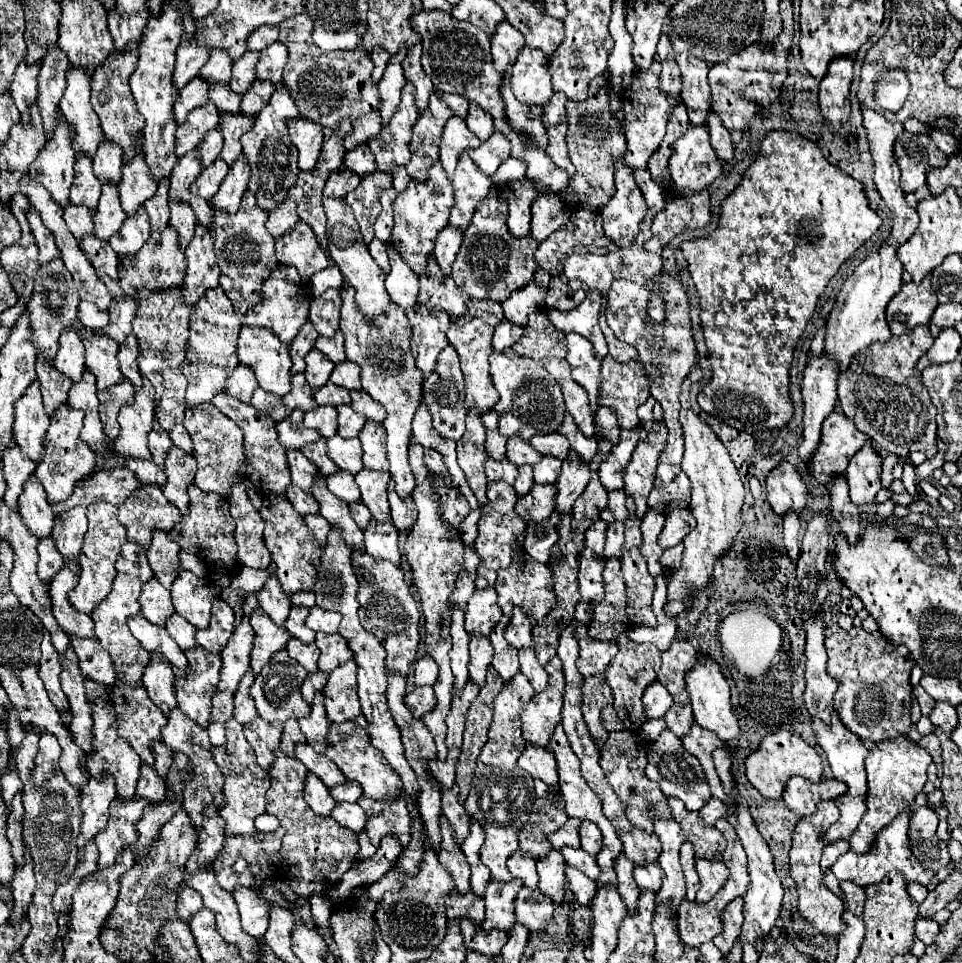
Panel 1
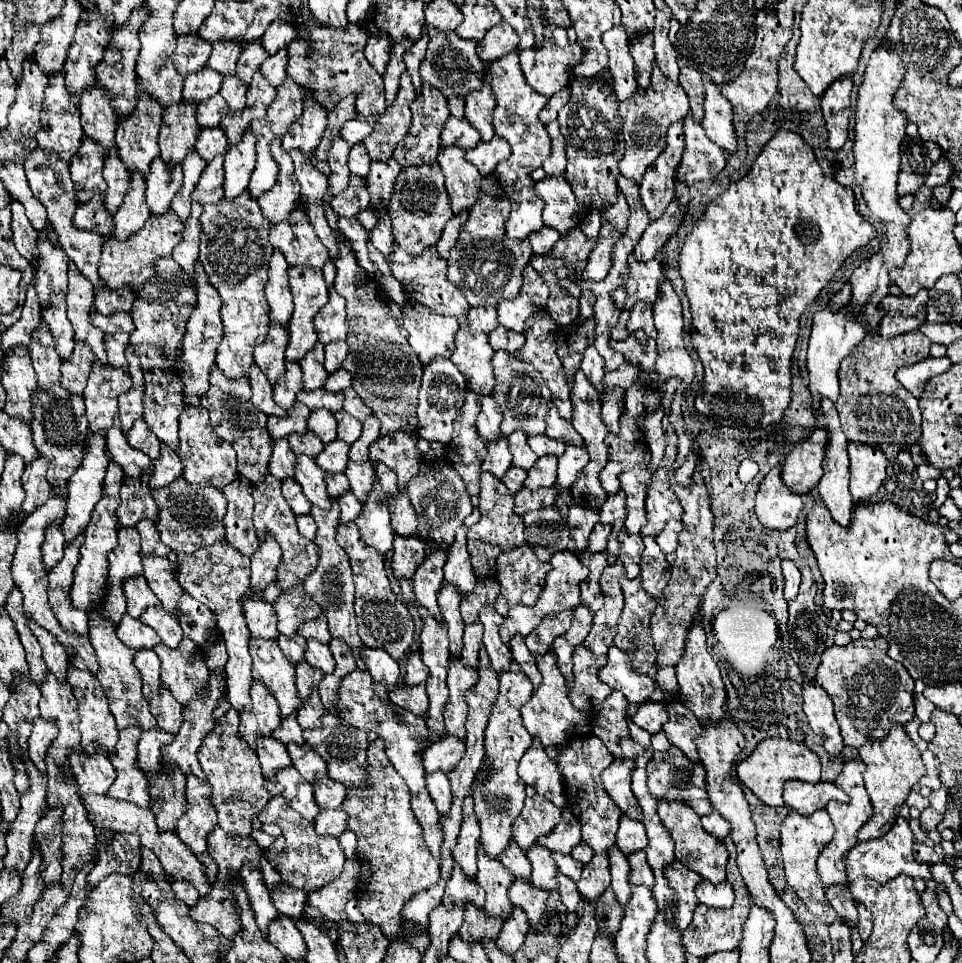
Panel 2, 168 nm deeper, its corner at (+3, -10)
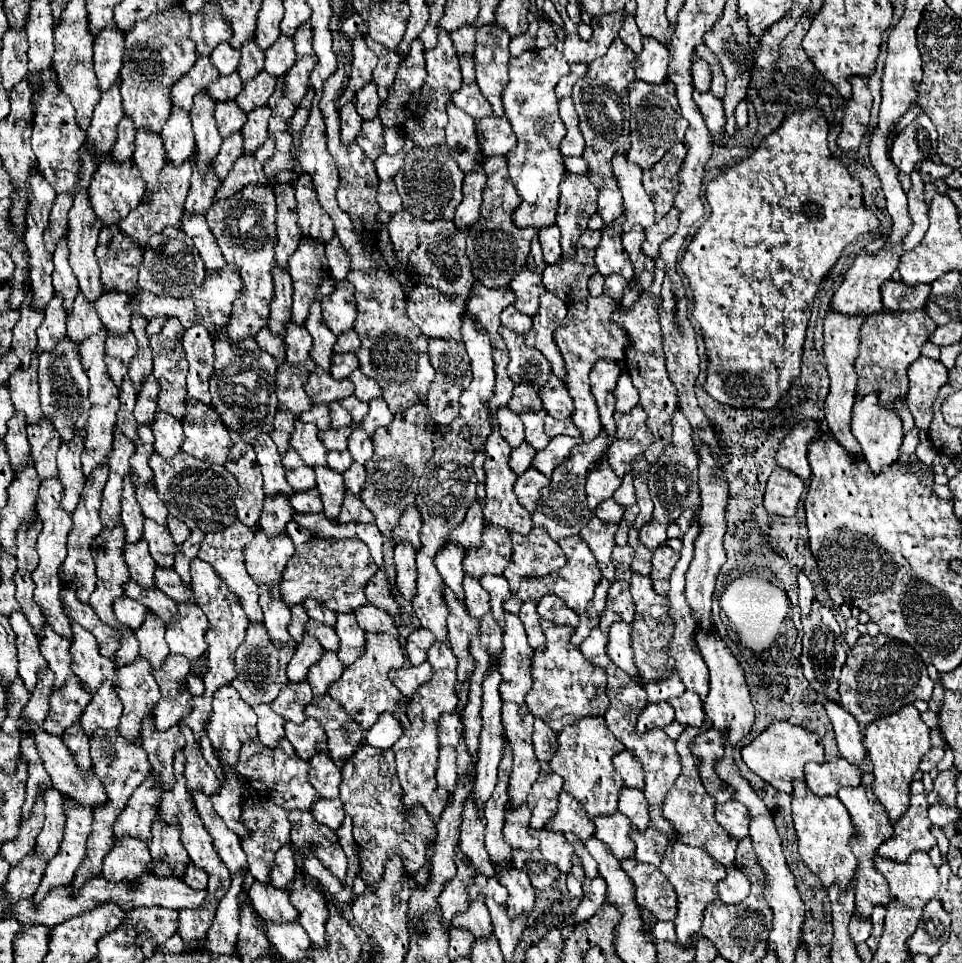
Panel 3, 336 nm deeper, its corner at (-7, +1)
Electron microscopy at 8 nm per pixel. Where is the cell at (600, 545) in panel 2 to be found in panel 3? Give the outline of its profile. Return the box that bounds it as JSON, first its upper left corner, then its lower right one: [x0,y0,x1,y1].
[597,499,623,523]

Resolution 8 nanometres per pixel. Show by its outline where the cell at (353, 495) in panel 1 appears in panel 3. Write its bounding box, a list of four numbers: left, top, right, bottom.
[327,451,353,473]

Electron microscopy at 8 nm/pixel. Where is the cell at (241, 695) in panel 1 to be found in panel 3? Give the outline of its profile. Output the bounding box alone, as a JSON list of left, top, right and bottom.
[199,521,261,623]

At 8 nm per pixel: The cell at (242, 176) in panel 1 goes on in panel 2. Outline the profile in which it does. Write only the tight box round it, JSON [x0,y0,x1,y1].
[225,128,257,200]

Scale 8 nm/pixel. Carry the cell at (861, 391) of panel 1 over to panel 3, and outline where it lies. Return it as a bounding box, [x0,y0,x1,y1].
[855,311,937,411]

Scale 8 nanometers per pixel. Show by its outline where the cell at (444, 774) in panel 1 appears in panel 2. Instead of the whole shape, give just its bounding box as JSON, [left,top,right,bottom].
[423,734,465,772]

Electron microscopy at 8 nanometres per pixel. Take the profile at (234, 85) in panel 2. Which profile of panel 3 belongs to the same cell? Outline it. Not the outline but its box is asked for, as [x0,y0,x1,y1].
[237,41,265,83]

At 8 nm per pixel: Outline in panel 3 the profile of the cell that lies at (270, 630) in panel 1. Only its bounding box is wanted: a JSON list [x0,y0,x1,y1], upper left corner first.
[245,531,295,587]

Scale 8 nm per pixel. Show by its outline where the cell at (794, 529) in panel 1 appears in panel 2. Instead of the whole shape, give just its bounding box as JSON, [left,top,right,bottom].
[783,562,801,602]

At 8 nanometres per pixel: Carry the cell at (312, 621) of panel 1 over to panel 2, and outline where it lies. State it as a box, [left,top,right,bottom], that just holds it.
[297,616,331,644]

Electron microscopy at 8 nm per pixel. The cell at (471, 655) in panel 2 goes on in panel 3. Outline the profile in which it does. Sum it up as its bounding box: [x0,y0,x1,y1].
[463,575,489,619]

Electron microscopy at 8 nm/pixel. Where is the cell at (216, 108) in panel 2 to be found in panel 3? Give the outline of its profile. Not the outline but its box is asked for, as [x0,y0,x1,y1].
[207,73,243,101]

